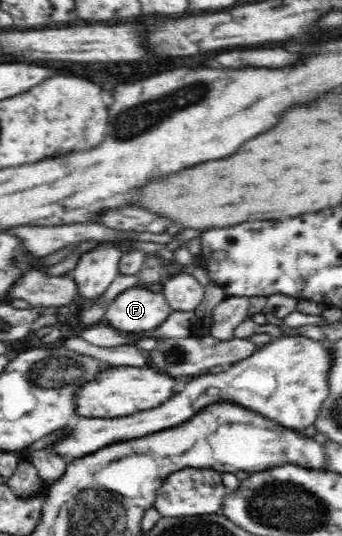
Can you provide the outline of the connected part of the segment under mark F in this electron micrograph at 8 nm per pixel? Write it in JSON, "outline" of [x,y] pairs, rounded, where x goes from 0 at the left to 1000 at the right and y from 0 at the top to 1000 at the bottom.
{"outline":[[[406,535],[357,543],[310,578],[304,603],[360,623],[447,619],[506,580],[471,547]]]}

